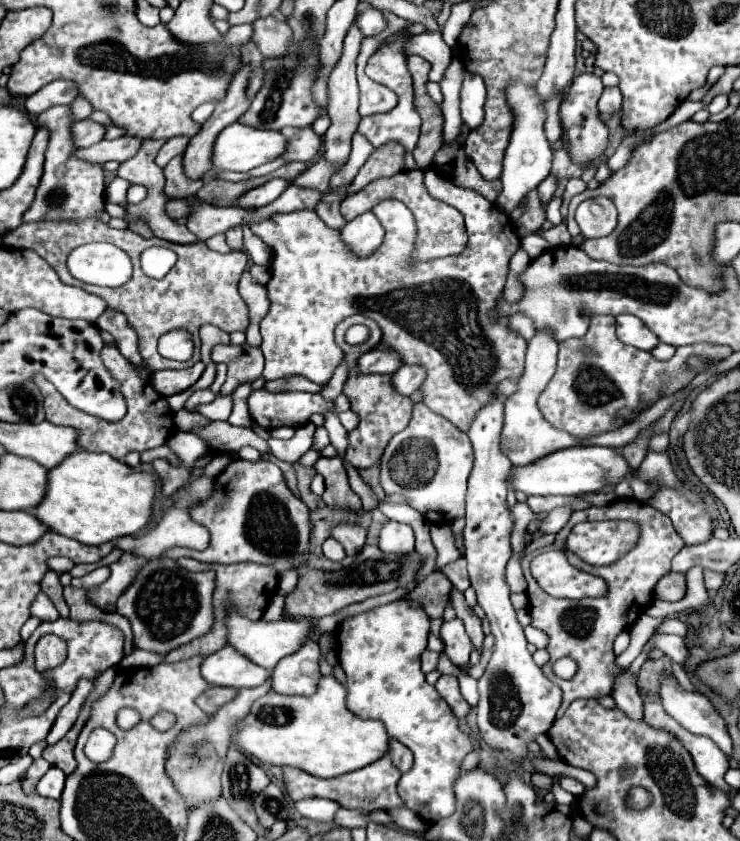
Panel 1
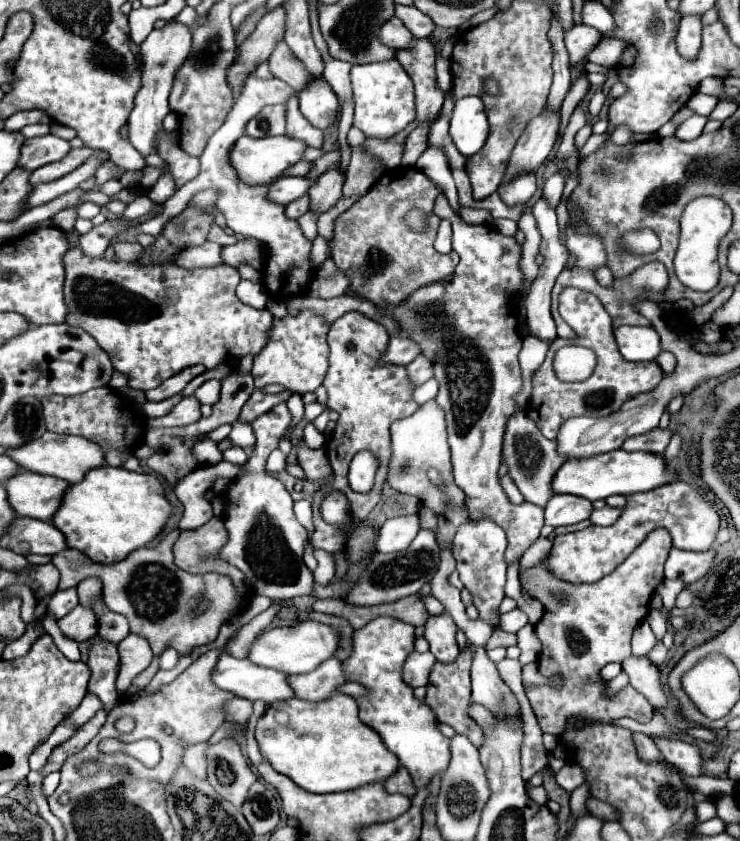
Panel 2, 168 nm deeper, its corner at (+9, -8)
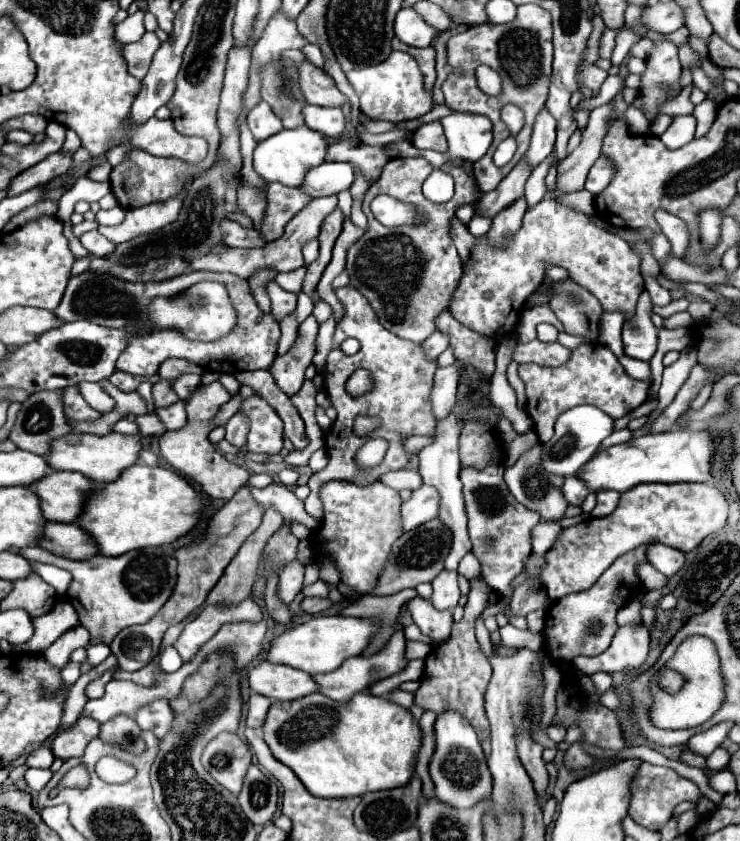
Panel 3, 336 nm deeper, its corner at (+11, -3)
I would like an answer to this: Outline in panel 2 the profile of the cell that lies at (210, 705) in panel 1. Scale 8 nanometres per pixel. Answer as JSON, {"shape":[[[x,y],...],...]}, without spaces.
{"shape":[[[234,698],[226,704],[226,720],[228,722],[248,722],[248,718],[252,716],[252,702],[242,700],[242,698]]]}

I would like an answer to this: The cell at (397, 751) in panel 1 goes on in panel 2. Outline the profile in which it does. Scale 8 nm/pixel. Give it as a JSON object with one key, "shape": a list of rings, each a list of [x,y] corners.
{"shape":[[[398,768],[398,774],[394,778],[388,778],[384,782],[384,788],[388,794],[404,794],[408,798],[412,798],[418,792],[406,768]]]}

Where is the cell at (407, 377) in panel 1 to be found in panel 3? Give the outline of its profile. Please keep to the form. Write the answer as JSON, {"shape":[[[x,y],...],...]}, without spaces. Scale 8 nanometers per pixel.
{"shape":[[[434,331],[424,343],[422,343],[422,349],[424,349],[424,355],[432,361],[438,359],[438,355],[448,347],[448,337],[440,331]]]}

